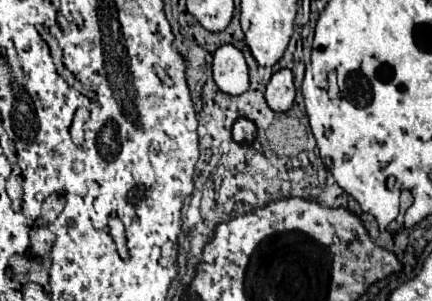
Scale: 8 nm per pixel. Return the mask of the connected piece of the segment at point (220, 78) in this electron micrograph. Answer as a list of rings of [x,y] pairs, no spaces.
[[[222,45],[214,53],[212,73],[218,89],[228,95],[242,95],[248,89],[248,65],[234,45]]]

